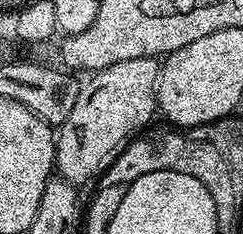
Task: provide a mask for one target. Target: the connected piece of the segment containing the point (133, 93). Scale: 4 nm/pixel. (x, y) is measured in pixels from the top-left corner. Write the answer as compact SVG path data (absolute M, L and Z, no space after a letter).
M146 56L102 68L88 79L91 80L88 84L84 83L80 87L73 111L69 118L65 118L63 124L58 125L55 138L55 168L62 179L70 180L76 186L82 186L86 180L93 179L95 175L96 179L119 157L119 151L126 146L128 140L152 123L151 115L156 115L157 112L157 81L160 76L160 61Z

